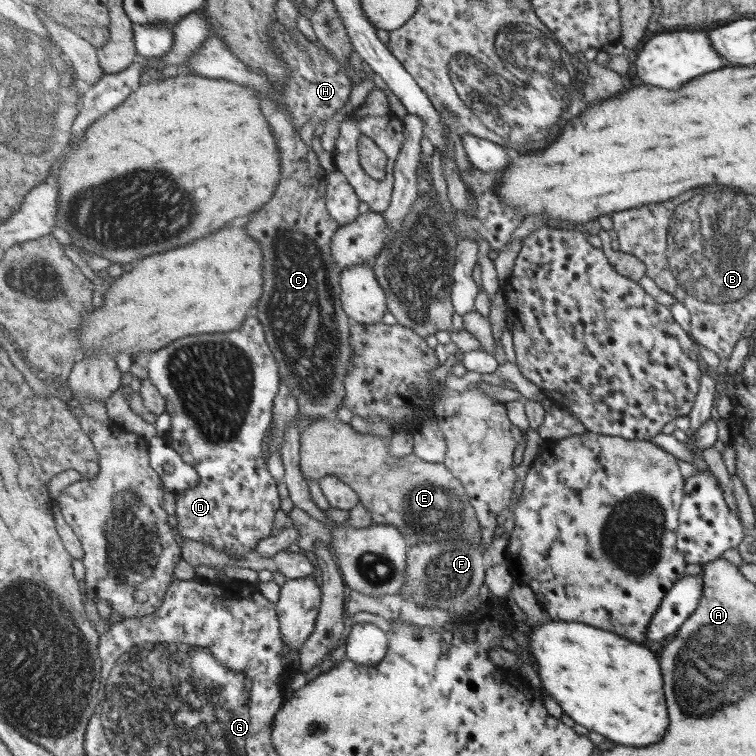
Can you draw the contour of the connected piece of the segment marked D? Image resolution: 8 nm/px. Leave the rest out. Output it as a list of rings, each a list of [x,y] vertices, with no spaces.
[[[249,318],[245,320],[243,328],[241,330],[229,331],[226,333],[211,333],[211,334],[197,334],[195,336],[189,336],[189,338],[181,338],[177,342],[172,342],[169,346],[161,348],[161,350],[154,351],[149,355],[150,360],[147,365],[149,378],[154,385],[160,389],[161,394],[168,401],[167,414],[171,417],[171,428],[165,433],[165,438],[179,455],[183,457],[183,460],[193,466],[201,481],[197,487],[189,487],[185,491],[175,492],[176,495],[176,512],[173,519],[178,533],[181,533],[183,538],[187,540],[195,540],[195,542],[203,542],[207,546],[213,546],[213,548],[219,548],[219,550],[225,550],[227,554],[233,552],[233,556],[243,556],[248,554],[253,549],[257,548],[257,544],[265,538],[271,537],[276,533],[273,526],[273,520],[277,518],[277,510],[281,508],[281,498],[279,498],[279,490],[277,490],[277,481],[271,472],[269,472],[269,466],[265,461],[264,456],[264,440],[272,426],[272,420],[274,418],[274,403],[276,402],[276,396],[280,392],[282,378],[280,374],[280,365],[277,364],[277,358],[273,356],[273,350],[269,346],[268,337],[265,336],[265,328],[261,326],[261,322],[257,318]]]

